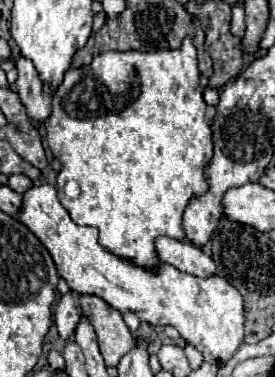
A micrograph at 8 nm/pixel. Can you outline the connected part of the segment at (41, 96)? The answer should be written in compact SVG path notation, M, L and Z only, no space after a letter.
M20 56L16 60L16 68L18 68L16 92L20 94L28 116L34 120L34 126L38 126L38 122L46 120L52 98L42 92L42 80L38 76L38 70L34 68L34 64L28 58Z

